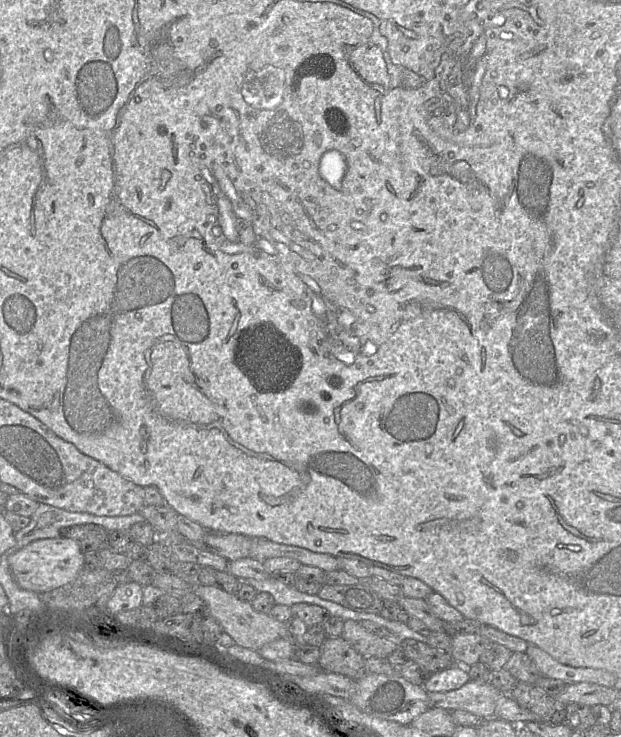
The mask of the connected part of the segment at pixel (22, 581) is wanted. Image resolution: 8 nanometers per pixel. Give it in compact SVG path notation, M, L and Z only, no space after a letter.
M59 536L35 540L8 558L10 570L17 584L29 591L43 593L73 581L84 568L84 553L78 541Z

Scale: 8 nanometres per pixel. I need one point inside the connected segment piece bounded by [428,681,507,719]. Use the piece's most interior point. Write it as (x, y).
(480, 699)

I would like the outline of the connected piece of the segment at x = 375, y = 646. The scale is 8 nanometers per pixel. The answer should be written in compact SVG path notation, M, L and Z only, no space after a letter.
M353 620L344 621L342 638L364 658L387 658L398 647L397 640L378 637Z

